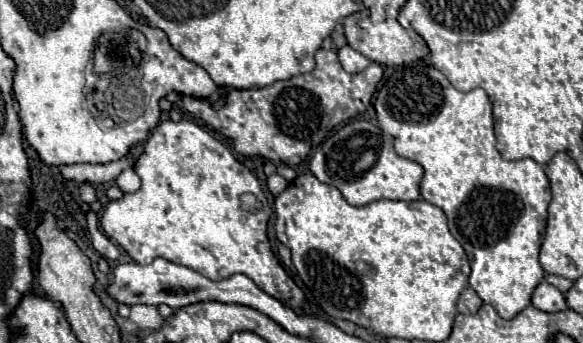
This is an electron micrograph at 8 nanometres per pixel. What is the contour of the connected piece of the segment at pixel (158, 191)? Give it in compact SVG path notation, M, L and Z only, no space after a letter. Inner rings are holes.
M162 121L144 143L144 151L135 160L134 170L141 179L140 191L128 195L126 201L122 197L108 203L102 215L102 229L106 237L124 247L136 263L146 265L156 257L164 257L172 263L194 269L196 273L212 281L220 281L224 277L230 277L232 273L244 273L252 277L252 281L256 281L256 285L268 295L284 301L284 305L292 307L294 311L302 309L304 293L276 261L266 235L266 227L272 215L268 197L252 171L236 161L234 155L218 139L214 139L208 131L192 121ZM248 195L252 195L254 203L246 203Z

